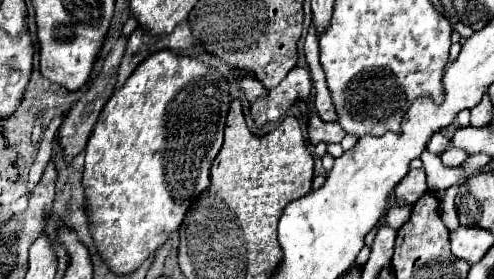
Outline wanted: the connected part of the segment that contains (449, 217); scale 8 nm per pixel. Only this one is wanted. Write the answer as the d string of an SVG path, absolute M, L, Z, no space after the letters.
M453 184L451 188L445 190L445 196L441 200L441 220L443 224L453 232L457 226L459 226L459 218L457 218L457 212L455 212L455 194L457 194L457 188L461 184Z

